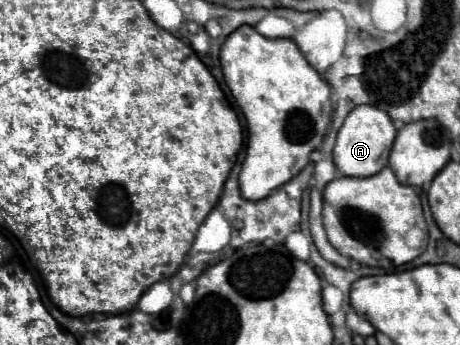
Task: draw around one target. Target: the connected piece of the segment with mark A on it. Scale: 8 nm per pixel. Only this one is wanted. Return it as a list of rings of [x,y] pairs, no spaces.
[[[375,105],[355,107],[347,115],[343,127],[337,133],[337,143],[333,149],[333,159],[335,159],[337,169],[349,177],[369,177],[369,175],[377,173],[377,169],[381,169],[381,165],[387,165],[391,145],[395,141],[395,133],[397,133],[397,129],[391,121],[389,113],[385,113],[383,109],[377,109]]]

